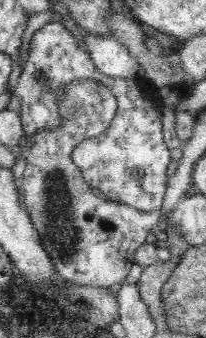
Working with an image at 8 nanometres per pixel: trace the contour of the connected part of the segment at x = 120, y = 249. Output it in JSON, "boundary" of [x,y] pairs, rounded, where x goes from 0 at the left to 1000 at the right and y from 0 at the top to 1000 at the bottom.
{"boundary":[[[451,234],[306,251],[296,269],[277,287],[291,367],[155,399],[170,423],[126,453],[121,506],[92,533],[112,607],[262,784],[267,814],[383,843],[597,840],[650,778],[655,740],[704,722],[704,701],[757,678],[796,624],[782,615],[689,630],[602,604],[471,589],[393,497],[354,476],[350,441],[515,388],[573,322],[573,296],[529,257]]]}

